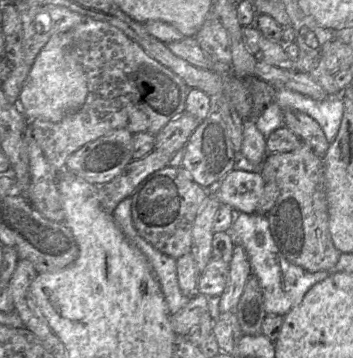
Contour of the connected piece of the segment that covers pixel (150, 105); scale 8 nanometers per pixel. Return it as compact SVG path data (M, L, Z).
M86 18L70 30L73 50L78 55L86 79L88 94L82 107L67 114L59 122L42 118L30 120L30 129L48 163L55 171L65 168L66 160L83 145L92 142L114 130L127 129L133 135L150 133L156 135L168 122L186 111L189 87L168 67L152 58L137 42L123 31L107 22Z

